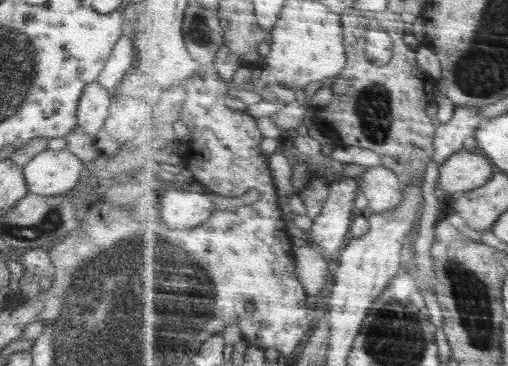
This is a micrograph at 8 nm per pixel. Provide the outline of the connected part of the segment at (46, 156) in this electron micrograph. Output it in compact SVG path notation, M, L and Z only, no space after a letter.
M66 147L59 151L46 148L22 170L29 192L53 196L78 188L88 167Z

